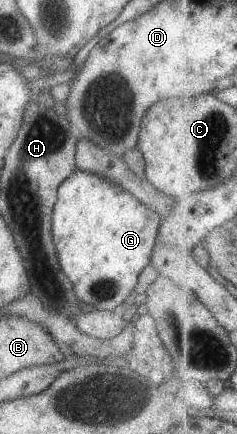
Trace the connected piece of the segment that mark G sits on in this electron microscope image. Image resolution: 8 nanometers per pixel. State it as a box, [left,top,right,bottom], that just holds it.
[50,170,161,311]

